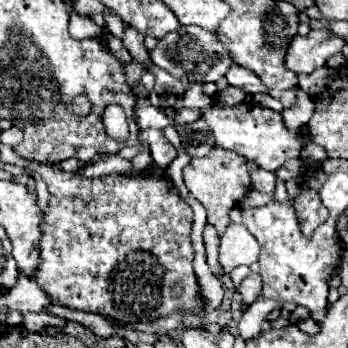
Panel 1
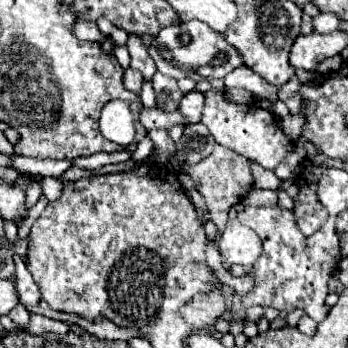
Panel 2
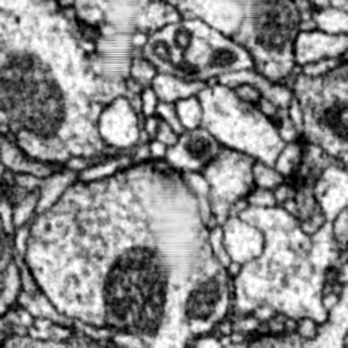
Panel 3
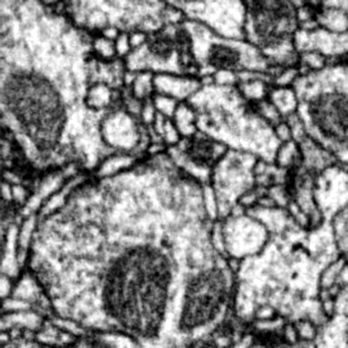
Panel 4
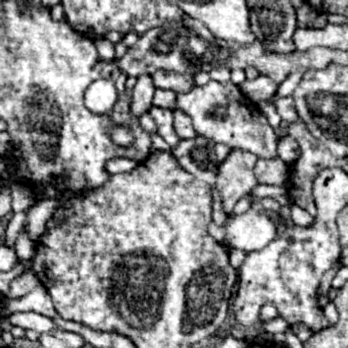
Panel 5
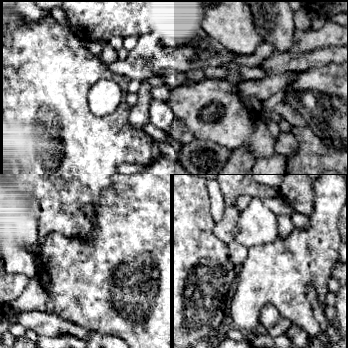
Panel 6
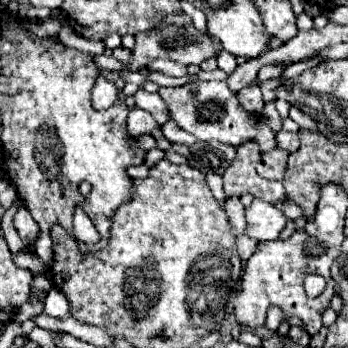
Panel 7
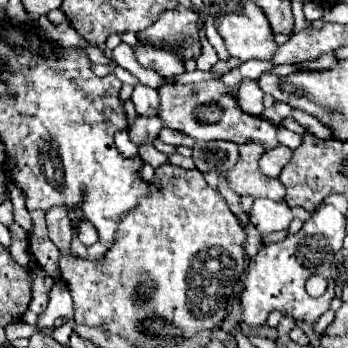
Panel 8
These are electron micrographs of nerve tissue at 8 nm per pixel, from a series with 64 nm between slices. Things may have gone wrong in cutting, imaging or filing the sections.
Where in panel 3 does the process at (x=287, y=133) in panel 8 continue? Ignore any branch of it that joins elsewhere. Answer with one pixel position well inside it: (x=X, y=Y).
(x=289, y=161)

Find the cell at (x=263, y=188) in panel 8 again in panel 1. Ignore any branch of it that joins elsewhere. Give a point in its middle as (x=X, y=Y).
(x=220, y=181)

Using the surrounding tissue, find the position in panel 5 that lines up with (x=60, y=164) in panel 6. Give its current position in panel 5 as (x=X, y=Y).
(x=58, y=162)

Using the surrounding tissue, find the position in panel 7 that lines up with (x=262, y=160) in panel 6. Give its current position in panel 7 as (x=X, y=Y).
(x=264, y=159)

